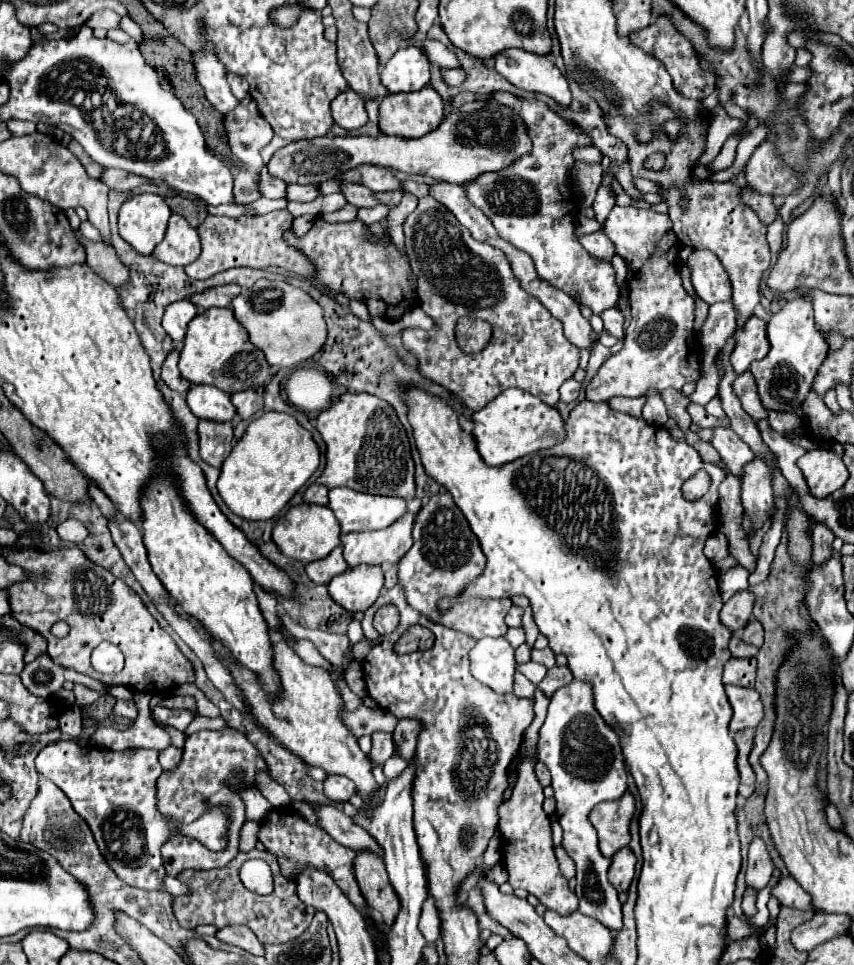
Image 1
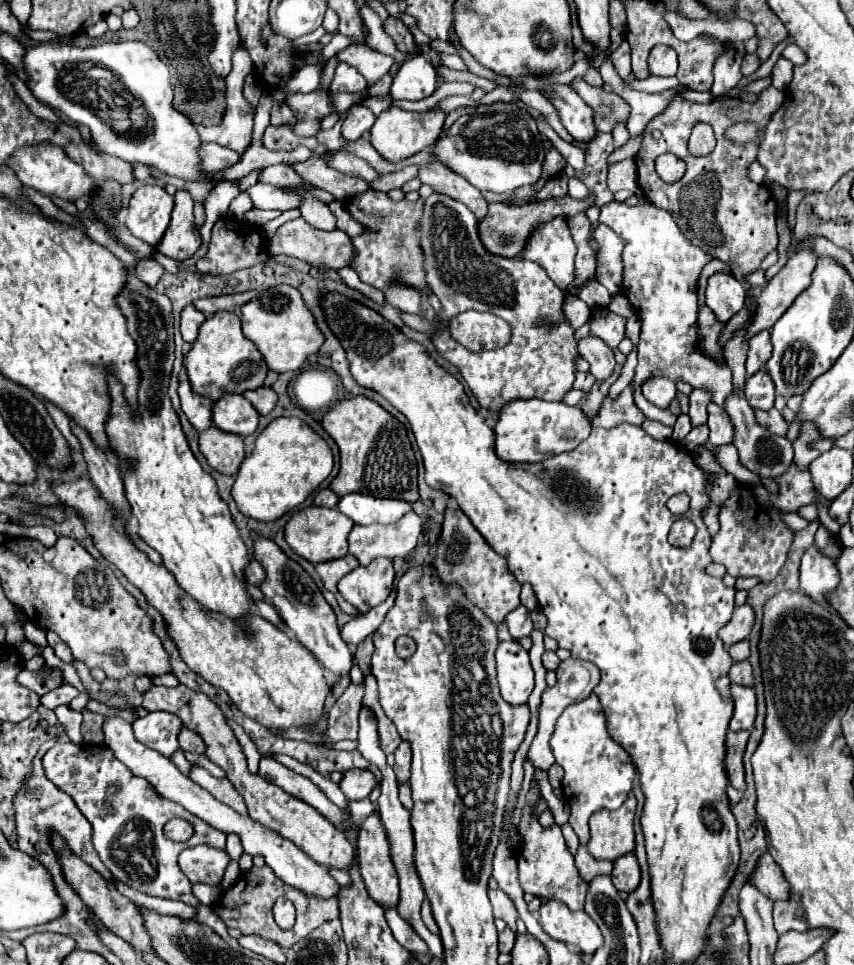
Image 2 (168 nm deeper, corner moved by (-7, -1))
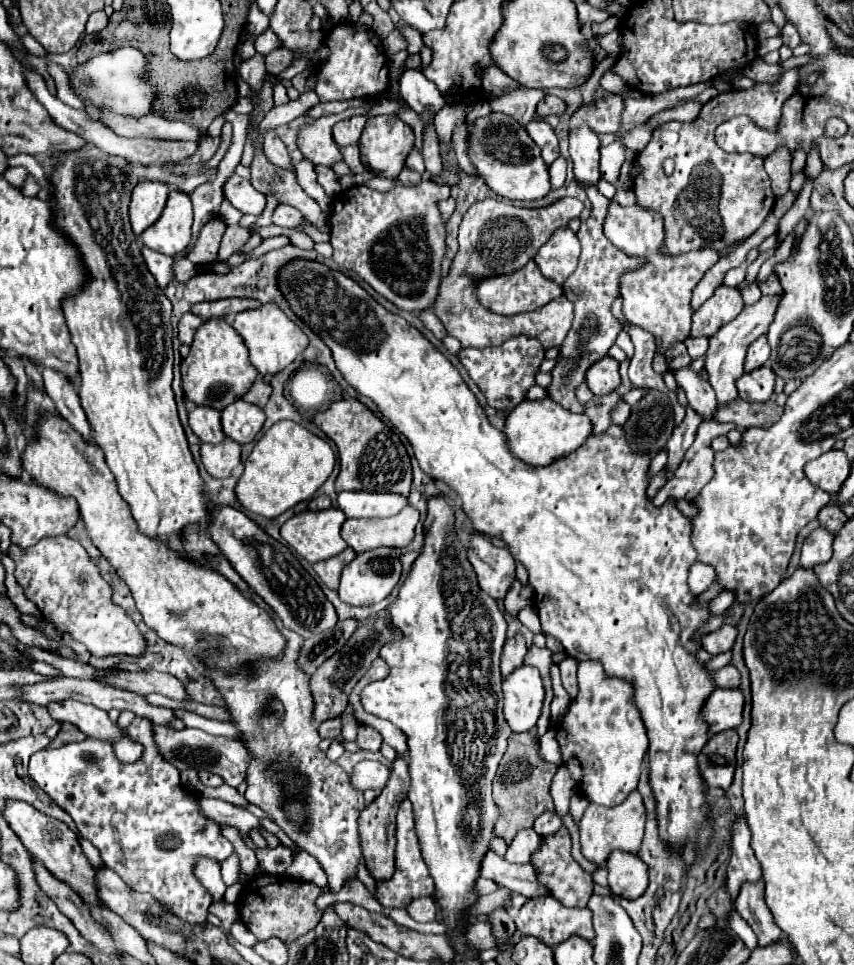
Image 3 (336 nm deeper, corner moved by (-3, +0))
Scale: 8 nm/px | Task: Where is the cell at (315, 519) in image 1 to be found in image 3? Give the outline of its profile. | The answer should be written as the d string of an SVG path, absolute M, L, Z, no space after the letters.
M338 508L308 510L286 520L280 534L302 558L314 564L346 550L346 542L340 536L344 520L346 516Z

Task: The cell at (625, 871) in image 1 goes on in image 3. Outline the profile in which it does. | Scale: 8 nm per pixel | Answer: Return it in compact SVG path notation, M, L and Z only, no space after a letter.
M614 850L608 858L608 886L622 898L638 898L648 886L646 864L630 852Z

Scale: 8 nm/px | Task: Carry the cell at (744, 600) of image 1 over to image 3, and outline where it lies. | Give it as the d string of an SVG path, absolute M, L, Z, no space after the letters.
M726 624L726 626L722 626L720 630L710 632L710 634L704 638L702 648L704 648L706 652L714 654L714 656L720 654L720 652L728 652L728 650L732 650L736 636L738 636L738 628L732 626L732 624Z

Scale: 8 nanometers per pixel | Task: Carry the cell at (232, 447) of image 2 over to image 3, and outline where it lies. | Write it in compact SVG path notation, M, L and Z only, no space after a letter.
M230 438L220 444L202 444L200 454L206 472L214 478L230 476L230 472L240 464L240 444Z

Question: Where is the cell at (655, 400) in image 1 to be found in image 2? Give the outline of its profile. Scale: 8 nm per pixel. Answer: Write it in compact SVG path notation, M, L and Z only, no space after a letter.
M648 379L642 385L642 395L660 409L666 409L676 395L676 385L670 379Z

